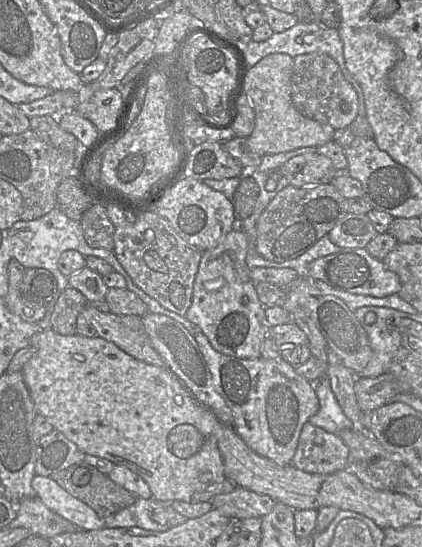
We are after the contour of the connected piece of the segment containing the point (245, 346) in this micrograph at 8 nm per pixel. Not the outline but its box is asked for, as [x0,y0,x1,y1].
[185,224,269,359]

